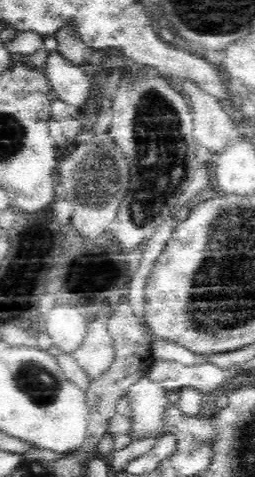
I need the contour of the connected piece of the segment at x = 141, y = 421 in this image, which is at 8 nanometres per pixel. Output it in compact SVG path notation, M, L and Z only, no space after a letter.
M145 374L131 384L126 397L132 408L131 417L135 425L133 435L141 431L161 433L161 417L164 417L165 422L170 407L170 399L164 387Z

